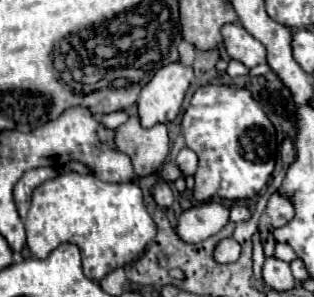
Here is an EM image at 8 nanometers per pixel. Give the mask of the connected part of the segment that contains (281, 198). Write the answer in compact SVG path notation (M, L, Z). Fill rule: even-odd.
M275 191L271 197L269 197L269 203L267 203L267 215L271 219L271 225L273 227L283 227L285 223L289 223L295 215L295 207L291 203L289 197L285 197L283 193Z

